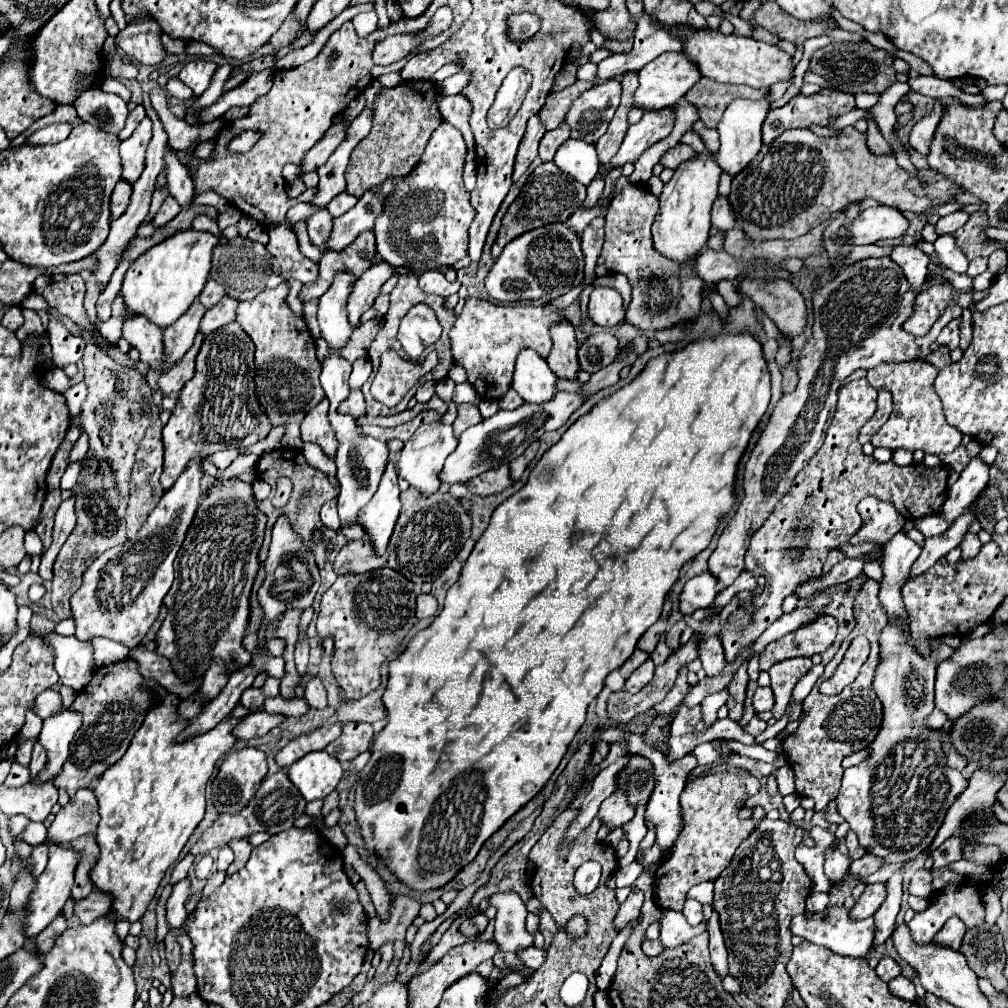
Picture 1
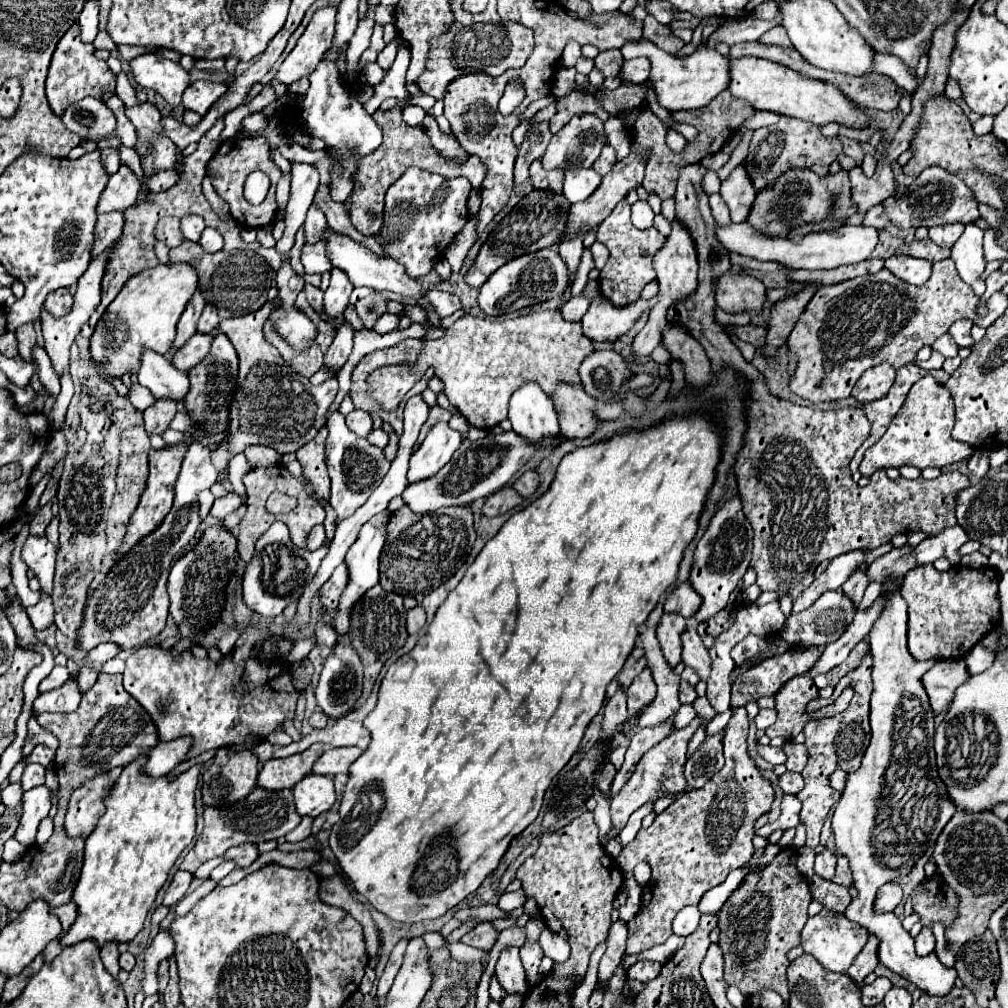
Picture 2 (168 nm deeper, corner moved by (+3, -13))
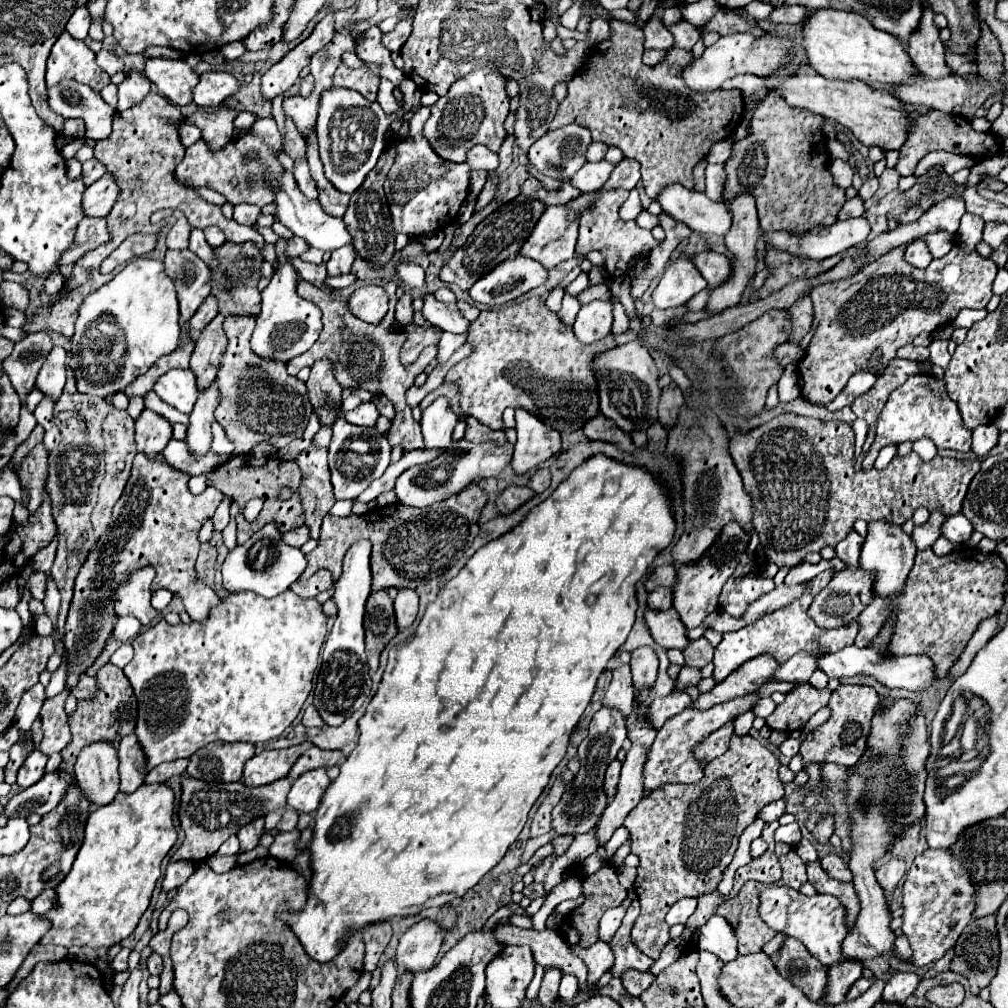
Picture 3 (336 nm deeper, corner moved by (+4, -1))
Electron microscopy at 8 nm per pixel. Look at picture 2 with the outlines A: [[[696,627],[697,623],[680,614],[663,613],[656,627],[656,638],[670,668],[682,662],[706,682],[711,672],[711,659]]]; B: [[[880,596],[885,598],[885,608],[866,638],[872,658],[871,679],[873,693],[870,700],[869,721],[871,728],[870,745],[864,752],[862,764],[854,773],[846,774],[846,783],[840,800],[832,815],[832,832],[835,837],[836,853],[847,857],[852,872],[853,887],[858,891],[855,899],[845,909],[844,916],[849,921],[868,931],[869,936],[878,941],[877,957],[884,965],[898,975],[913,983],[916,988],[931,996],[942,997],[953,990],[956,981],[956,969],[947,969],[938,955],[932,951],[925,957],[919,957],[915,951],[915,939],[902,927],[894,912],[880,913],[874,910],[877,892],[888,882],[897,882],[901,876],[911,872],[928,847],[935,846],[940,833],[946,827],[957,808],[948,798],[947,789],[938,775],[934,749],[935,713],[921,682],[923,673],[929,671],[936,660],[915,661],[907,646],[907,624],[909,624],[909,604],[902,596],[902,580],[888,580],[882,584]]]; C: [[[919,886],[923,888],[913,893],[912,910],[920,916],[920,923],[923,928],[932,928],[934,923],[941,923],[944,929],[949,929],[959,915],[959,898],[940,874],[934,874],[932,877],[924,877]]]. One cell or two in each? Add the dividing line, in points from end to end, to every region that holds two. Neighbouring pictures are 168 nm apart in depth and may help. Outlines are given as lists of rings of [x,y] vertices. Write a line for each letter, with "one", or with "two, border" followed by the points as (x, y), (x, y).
A: two, border (688, 621), (680, 635), (681, 661)
B: one
C: one

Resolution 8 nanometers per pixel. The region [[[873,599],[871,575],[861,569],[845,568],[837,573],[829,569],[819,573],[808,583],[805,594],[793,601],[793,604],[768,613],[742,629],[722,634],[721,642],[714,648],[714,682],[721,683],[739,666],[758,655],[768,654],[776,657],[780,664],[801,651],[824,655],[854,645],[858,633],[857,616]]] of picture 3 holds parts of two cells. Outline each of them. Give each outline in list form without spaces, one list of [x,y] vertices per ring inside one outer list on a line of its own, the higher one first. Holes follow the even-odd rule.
[[[861,569],[835,572],[831,581],[814,598],[808,609],[808,616],[820,629],[835,629],[850,625],[864,611],[869,602],[874,599],[871,592],[871,575]]]
[[[831,569],[819,573],[808,583],[805,594],[800,599],[793,601],[793,604],[777,609],[776,612],[768,613],[754,623],[745,625],[742,629],[722,634],[721,642],[714,648],[714,659],[712,660],[715,664],[712,675],[714,682],[721,683],[739,666],[744,665],[746,661],[758,655],[768,654],[776,657],[777,662],[780,664],[785,663],[795,653],[801,651],[818,652],[824,655],[836,653],[836,651],[841,651],[844,647],[854,645],[858,633],[857,620],[852,621],[850,625],[836,627],[835,629],[820,629],[813,619],[808,616],[811,602],[820,591],[827,587],[834,573],[835,570]]]

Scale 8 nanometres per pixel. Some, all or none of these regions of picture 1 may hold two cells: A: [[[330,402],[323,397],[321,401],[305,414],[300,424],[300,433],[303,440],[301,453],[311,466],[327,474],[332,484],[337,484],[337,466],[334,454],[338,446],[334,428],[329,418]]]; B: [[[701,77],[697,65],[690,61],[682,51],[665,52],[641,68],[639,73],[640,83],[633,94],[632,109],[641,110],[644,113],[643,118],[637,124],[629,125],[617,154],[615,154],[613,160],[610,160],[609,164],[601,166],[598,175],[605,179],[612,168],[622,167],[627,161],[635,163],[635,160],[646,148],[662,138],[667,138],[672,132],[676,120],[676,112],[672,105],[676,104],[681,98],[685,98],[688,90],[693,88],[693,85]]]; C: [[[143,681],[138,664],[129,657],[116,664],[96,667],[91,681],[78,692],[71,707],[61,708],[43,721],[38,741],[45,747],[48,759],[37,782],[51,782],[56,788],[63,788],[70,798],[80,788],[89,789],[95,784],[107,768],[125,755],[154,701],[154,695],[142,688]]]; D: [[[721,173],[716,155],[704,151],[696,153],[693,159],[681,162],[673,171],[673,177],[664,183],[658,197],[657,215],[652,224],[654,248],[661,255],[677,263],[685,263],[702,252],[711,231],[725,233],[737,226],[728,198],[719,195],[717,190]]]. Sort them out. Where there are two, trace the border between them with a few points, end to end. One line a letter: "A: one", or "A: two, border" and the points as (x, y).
A: two, border (303, 443), (305, 441), (314, 441), (332, 457)
B: two, border (671, 107), (665, 106), (643, 112)
C: two, border (71, 707), (79, 711), (82, 716), (82, 723), (71, 740), (67, 758), (52, 781)
D: two, border (719, 195), (712, 202), (709, 212), (711, 230)

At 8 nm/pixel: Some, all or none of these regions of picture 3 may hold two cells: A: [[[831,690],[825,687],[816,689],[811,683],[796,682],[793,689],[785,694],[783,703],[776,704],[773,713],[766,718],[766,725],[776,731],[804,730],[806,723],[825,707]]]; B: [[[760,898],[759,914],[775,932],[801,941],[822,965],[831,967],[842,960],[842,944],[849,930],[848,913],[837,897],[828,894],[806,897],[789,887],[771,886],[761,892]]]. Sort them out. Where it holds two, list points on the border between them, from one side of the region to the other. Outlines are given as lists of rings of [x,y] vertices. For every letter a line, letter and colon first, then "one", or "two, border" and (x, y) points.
A: one
B: one

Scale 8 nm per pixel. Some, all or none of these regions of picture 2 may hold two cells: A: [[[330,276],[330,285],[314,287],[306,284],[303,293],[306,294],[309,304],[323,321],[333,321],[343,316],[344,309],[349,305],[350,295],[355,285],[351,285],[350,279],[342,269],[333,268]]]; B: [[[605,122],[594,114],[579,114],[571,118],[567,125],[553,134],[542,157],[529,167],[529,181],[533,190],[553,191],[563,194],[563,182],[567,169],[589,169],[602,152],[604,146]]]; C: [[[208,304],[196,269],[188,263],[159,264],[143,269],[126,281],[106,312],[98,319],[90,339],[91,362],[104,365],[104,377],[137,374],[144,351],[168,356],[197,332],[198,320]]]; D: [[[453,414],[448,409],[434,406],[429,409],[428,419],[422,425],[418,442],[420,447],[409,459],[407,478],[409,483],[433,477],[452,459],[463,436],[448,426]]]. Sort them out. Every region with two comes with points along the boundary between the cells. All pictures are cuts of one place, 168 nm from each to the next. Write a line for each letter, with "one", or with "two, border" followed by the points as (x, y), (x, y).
A: two, border (324, 289), (322, 292), (322, 302), (328, 320)
B: two, border (540, 160), (544, 168), (559, 169), (563, 173)
C: two, border (199, 285), (189, 298), (177, 320), (175, 336), (170, 348), (172, 350)
D: two, border (447, 422), (438, 421), (426, 433), (421, 442)

